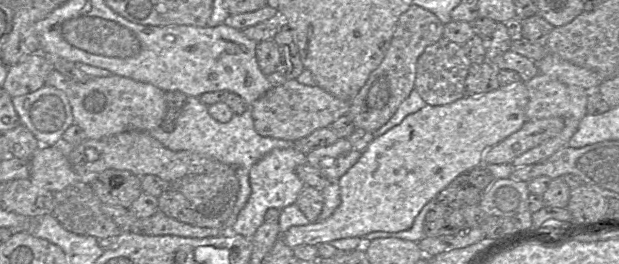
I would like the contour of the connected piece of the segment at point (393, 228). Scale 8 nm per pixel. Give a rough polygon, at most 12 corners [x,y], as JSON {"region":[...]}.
{"region":[[522,81],[426,104],[374,138],[291,248],[411,228],[519,130]]}

